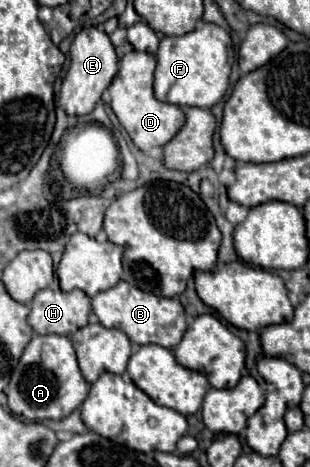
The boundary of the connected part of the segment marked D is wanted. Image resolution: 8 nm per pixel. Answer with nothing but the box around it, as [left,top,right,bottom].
[109,50,185,150]

